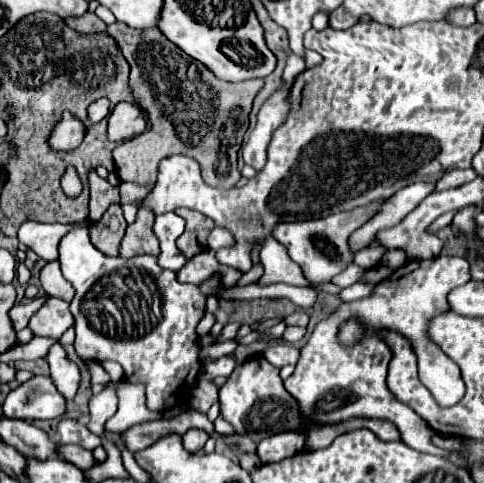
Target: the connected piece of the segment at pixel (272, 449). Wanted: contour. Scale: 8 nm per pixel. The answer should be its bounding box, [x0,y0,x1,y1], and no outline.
[258,431,306,463]

